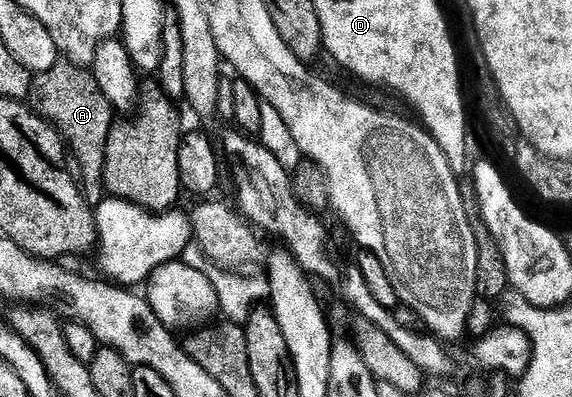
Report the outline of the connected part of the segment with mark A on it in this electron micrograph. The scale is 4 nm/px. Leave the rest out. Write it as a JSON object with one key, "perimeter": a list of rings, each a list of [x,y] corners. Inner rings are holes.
{"perimeter":[[[57,62],[49,72],[39,73],[39,87],[44,92],[44,100],[38,106],[41,115],[64,137],[65,145],[70,149],[71,155],[72,152],[76,155],[76,160],[80,163],[82,191],[87,196],[89,205],[96,206],[106,196],[104,163],[108,135],[104,132],[104,103],[108,98],[100,90],[95,75],[84,68],[87,67],[76,62]],[[60,88],[64,88],[62,102],[60,102]]]}

